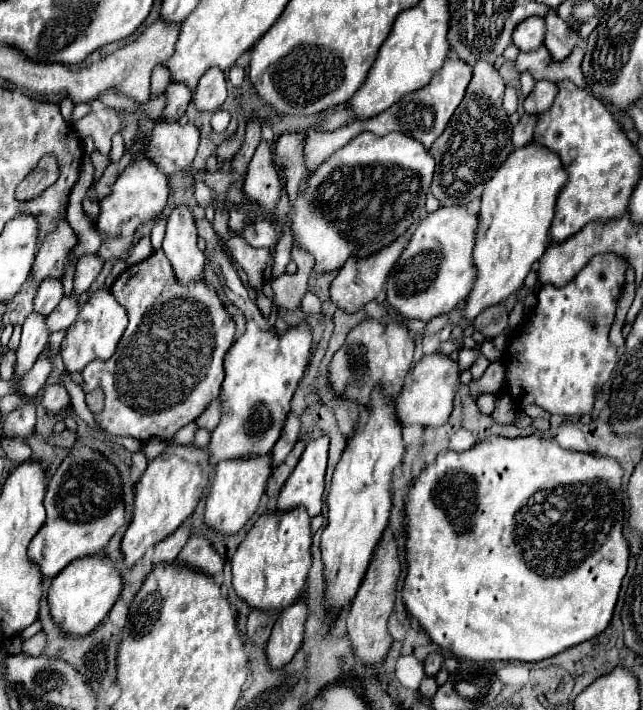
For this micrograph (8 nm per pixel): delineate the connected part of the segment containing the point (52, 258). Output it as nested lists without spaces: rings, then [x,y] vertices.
[[[59,219],[55,231],[51,231],[39,245],[39,253],[33,263],[33,277],[41,283],[45,277],[61,277],[69,249],[75,245],[77,237],[67,221]]]

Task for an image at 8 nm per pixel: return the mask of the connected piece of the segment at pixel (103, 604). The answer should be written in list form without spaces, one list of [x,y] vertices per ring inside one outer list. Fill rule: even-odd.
[[[87,555],[71,561],[51,583],[49,587],[49,609],[55,625],[69,635],[81,637],[91,633],[111,611],[119,593],[123,589],[123,581],[115,563],[107,555]]]

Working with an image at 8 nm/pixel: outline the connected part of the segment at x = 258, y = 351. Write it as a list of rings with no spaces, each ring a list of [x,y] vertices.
[[[215,251],[211,255],[211,265],[221,279],[225,295],[245,313],[247,319],[247,331],[235,341],[225,357],[225,381],[221,387],[223,415],[219,425],[211,431],[209,443],[211,463],[217,465],[223,459],[265,455],[273,449],[287,419],[289,401],[309,365],[313,329],[309,323],[299,323],[289,327],[285,333],[275,333],[249,297],[249,291],[243,287],[225,251]]]

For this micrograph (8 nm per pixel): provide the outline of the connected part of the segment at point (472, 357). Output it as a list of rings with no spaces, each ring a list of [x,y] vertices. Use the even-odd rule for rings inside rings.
[[[461,349],[459,351],[459,369],[463,371],[463,369],[469,369],[475,361],[477,361],[477,357],[481,355],[481,351],[479,349]]]

